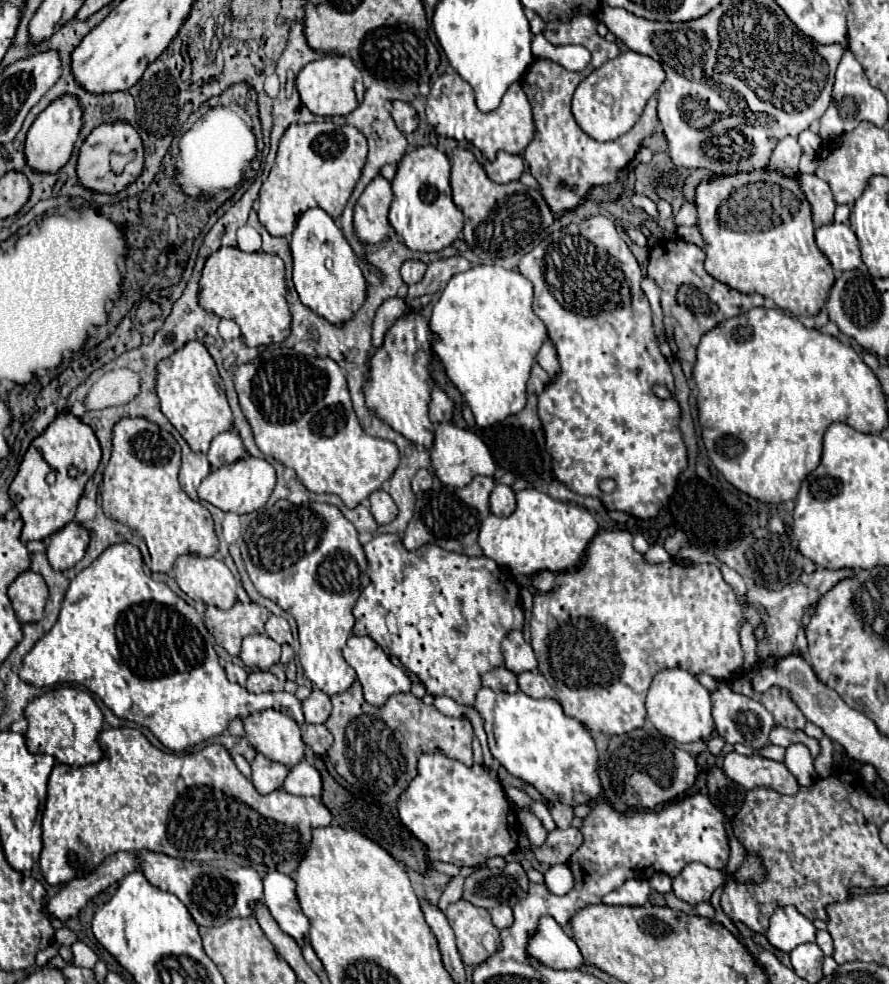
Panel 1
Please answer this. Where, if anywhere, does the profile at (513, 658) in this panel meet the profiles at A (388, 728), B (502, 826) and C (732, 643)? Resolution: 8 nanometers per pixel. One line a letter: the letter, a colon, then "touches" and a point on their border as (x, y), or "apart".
A: apart
B: apart
C: touches (534, 655)

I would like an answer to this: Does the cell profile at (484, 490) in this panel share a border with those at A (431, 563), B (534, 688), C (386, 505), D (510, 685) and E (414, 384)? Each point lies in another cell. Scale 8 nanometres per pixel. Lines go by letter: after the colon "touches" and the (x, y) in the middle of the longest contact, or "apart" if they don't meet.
A: apart
B: apart
C: apart
D: apart
E: apart

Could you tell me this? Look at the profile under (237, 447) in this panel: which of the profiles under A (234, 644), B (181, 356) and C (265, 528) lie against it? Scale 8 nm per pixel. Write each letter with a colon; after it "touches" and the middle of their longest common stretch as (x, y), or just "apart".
A: apart
B: touches (216, 436)
C: apart

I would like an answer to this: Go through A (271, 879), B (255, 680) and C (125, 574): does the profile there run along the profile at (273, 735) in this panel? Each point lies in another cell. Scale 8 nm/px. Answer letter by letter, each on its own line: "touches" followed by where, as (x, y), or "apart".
A: apart
B: apart
C: touches (277, 710)

